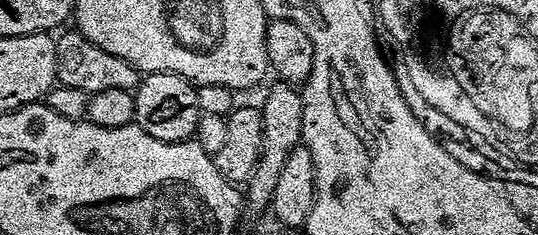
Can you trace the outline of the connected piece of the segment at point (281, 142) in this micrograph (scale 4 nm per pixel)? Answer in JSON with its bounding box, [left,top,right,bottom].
[245,82,306,214]

